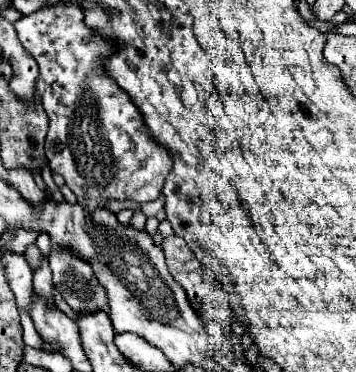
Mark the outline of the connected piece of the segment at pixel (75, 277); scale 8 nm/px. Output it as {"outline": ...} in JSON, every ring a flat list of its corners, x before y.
{"outline":[[53,249,49,257,53,271,53,283,61,291,63,299,73,311,93,313,99,309,107,311,107,293,95,279,91,265,69,251]]}

